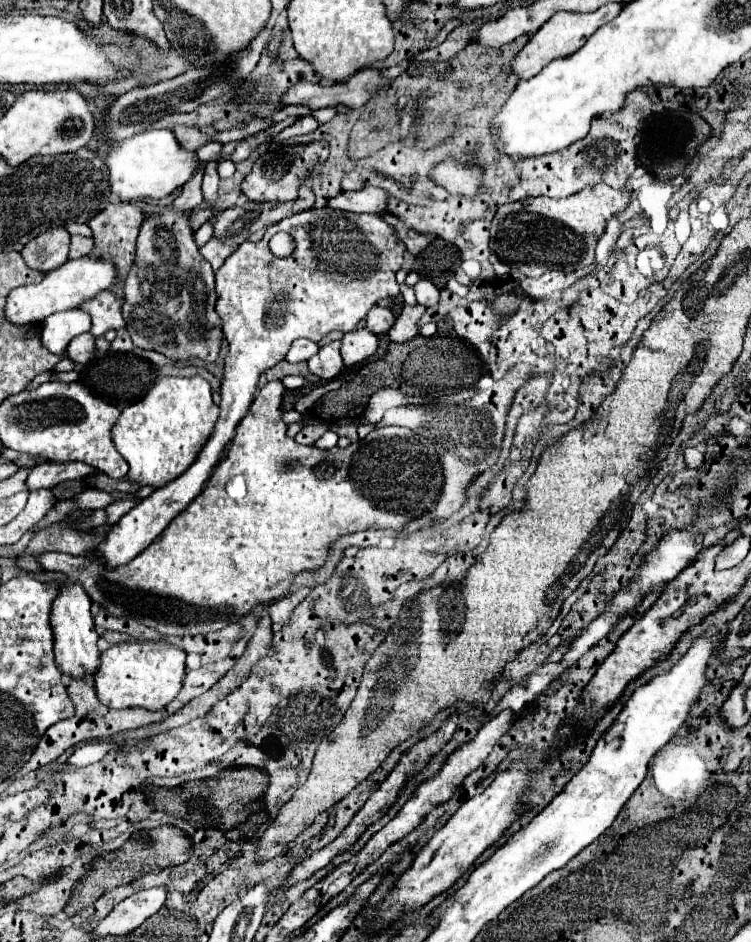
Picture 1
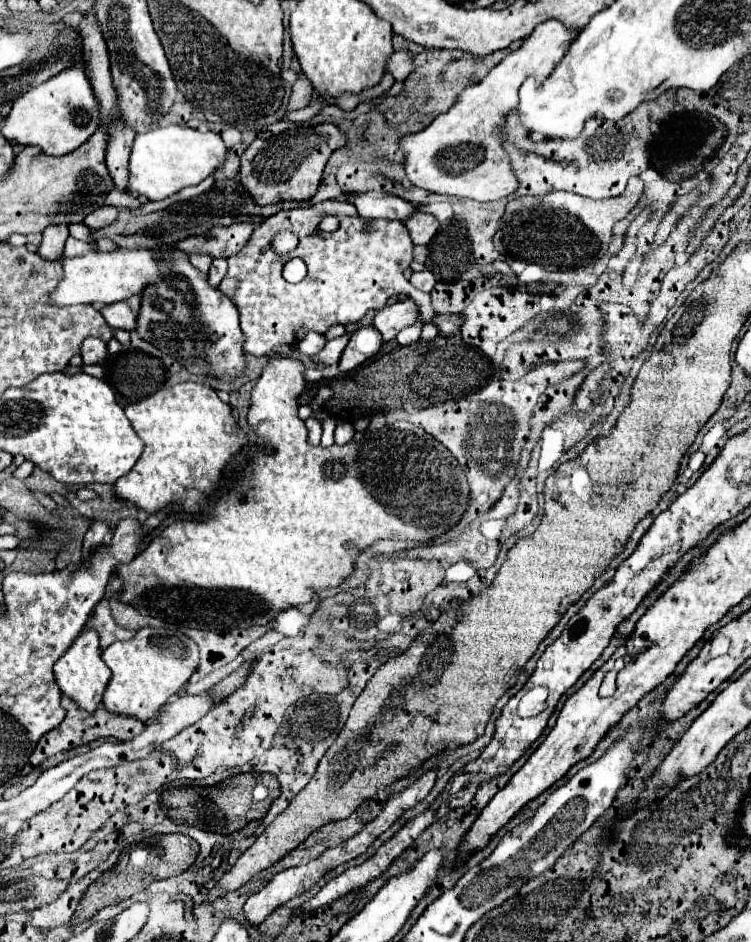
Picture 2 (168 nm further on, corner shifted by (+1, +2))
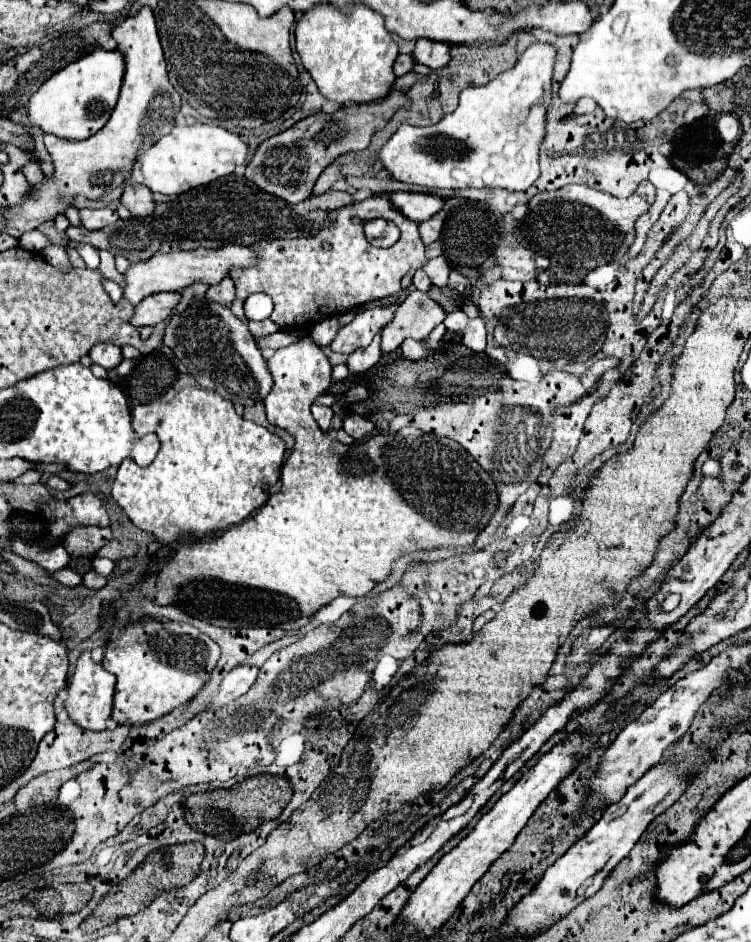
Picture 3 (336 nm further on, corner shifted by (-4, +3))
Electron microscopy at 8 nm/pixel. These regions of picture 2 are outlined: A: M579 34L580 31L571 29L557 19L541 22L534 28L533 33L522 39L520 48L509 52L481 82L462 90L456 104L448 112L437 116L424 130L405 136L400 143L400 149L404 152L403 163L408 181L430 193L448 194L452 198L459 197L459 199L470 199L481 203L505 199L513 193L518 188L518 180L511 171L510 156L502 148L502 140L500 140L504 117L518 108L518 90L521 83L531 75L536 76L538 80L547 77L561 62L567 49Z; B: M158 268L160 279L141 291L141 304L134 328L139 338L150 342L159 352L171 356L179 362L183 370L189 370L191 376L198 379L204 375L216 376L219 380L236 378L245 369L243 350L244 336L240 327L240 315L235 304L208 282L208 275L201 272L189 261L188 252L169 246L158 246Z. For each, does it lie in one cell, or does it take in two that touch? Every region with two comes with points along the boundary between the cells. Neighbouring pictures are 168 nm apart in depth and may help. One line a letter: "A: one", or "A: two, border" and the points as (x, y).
A: one
B: one

